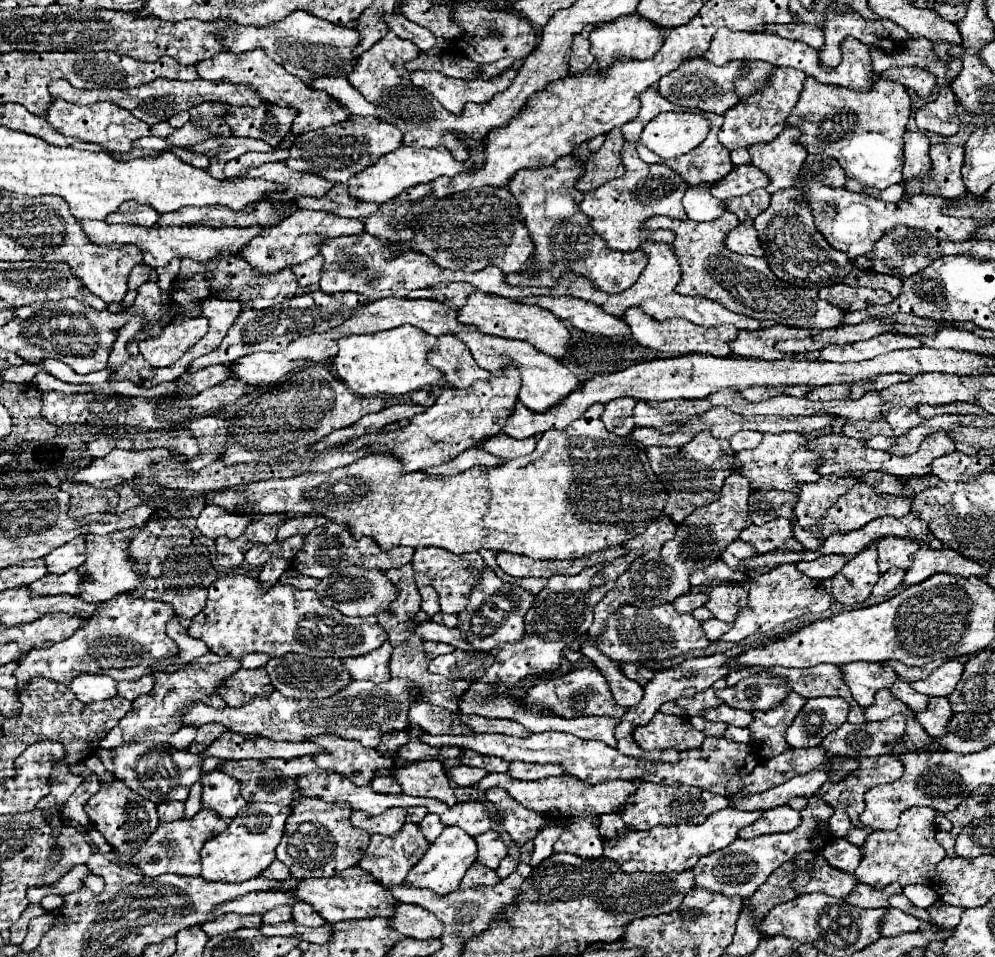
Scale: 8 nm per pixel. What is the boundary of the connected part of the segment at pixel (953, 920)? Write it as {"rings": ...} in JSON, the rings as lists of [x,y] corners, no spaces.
{"rings":[[[937,901],[937,903],[931,905],[927,911],[929,911],[933,923],[939,925],[939,927],[943,927],[943,929],[953,929],[953,927],[957,927],[957,923],[959,923],[959,919],[961,919],[961,913],[963,913],[961,907],[951,907],[951,905],[943,903],[943,901]]]}

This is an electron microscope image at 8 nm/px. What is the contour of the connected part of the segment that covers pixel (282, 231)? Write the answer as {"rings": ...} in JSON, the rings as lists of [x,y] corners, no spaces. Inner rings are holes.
{"rings":[[[295,209],[281,225],[263,229],[261,235],[257,235],[245,249],[241,249],[237,255],[251,265],[253,271],[257,271],[261,277],[273,275],[279,269],[285,269],[293,263],[303,263],[317,255],[319,243],[325,237],[339,237],[339,235],[355,235],[363,231],[361,219],[345,219],[327,211],[309,211],[309,209]]]}

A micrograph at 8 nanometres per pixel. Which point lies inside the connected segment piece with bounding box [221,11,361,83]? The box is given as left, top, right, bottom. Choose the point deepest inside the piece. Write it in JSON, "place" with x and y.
{"place":[307,46]}

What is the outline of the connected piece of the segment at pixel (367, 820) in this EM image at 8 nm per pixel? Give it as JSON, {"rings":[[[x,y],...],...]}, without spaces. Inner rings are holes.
{"rings":[[[403,807],[387,809],[381,815],[375,815],[375,817],[369,817],[367,813],[361,813],[361,811],[353,811],[351,821],[353,821],[355,827],[361,827],[361,829],[365,829],[371,835],[373,833],[395,835],[403,827],[405,815],[407,815],[407,809],[403,809]]]}

